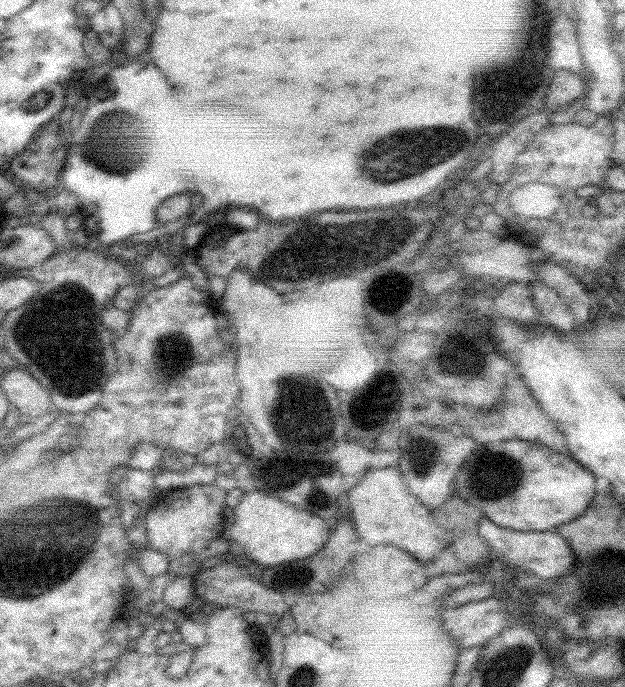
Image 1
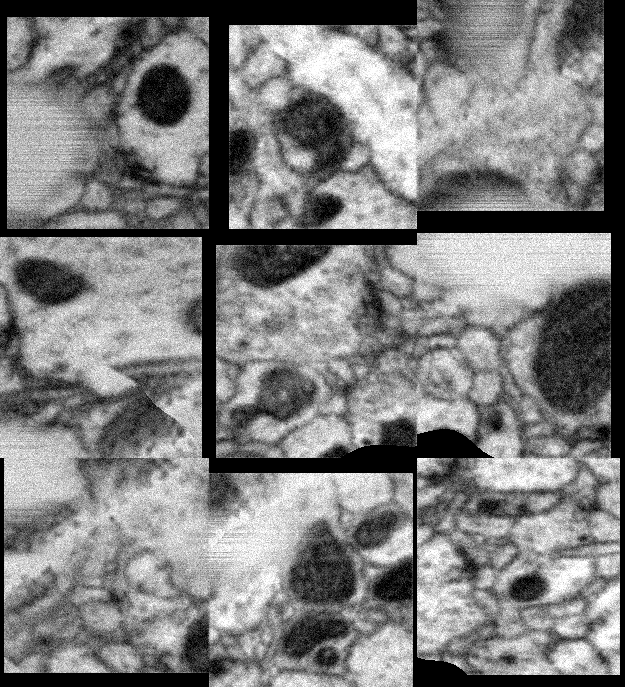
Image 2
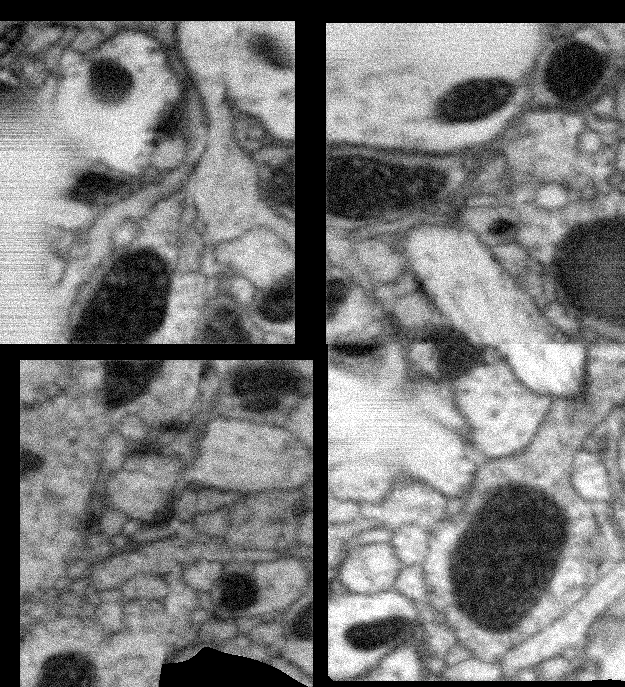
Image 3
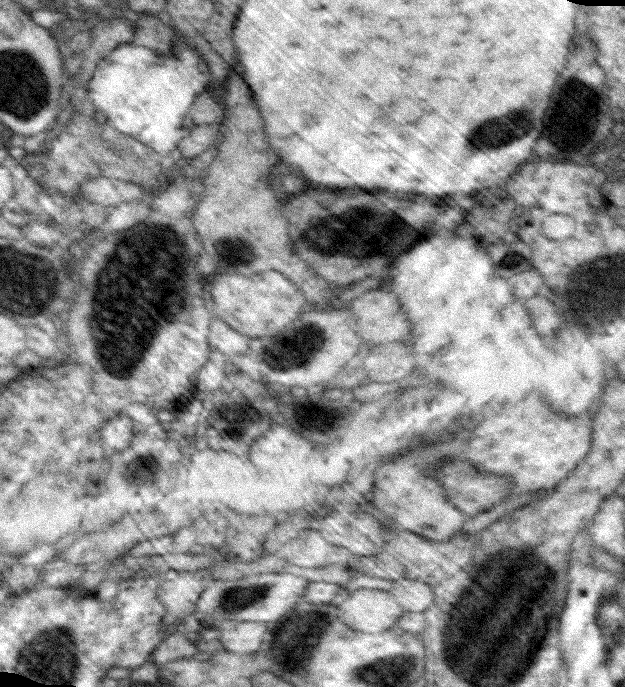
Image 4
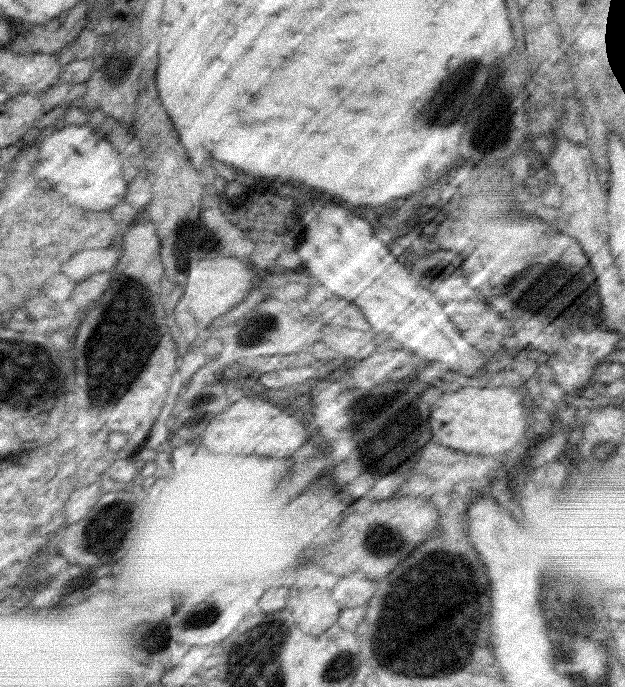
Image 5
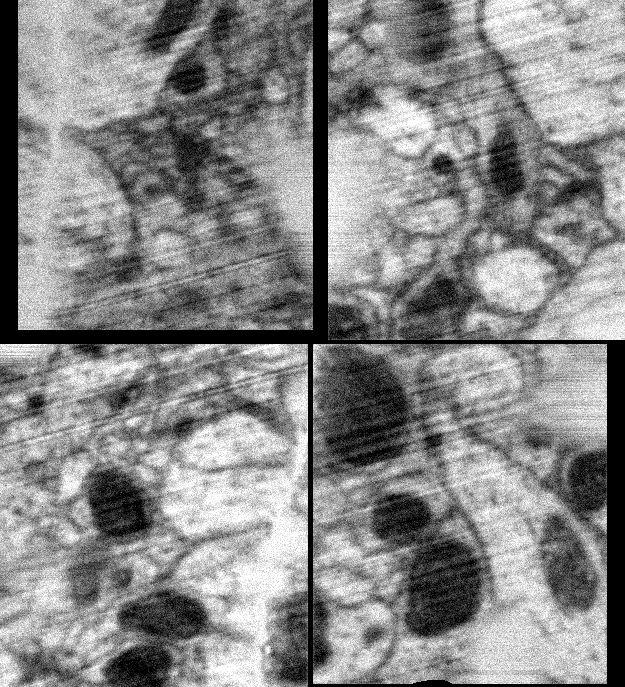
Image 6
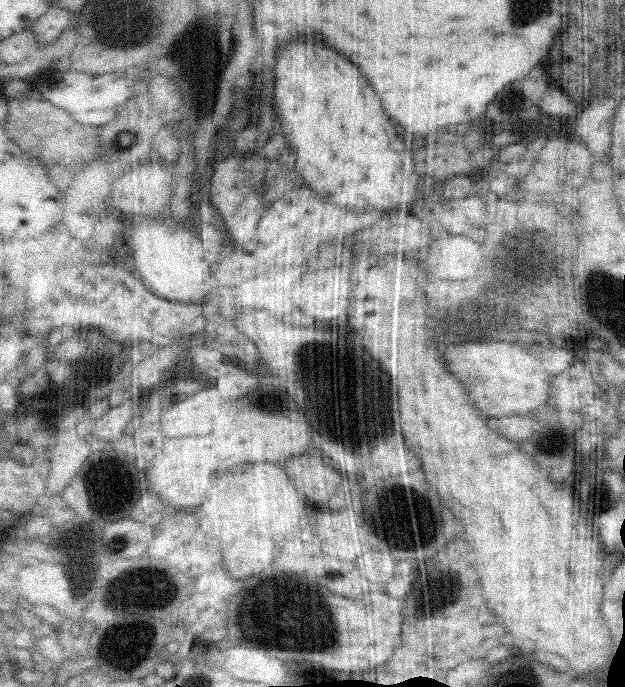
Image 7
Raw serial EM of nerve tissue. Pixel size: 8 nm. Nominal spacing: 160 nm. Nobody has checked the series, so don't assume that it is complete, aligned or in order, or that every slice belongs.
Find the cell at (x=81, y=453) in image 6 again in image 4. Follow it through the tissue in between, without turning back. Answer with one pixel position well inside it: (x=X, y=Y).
(x=117, y=434)

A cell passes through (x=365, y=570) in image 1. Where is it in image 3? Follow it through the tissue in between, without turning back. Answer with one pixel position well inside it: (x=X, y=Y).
(x=360, y=480)

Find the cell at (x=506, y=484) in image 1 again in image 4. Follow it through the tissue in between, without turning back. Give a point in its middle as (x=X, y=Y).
(x=546, y=449)

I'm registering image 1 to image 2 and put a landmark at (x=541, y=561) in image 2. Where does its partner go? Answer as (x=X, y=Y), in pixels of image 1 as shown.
(x=313, y=646)

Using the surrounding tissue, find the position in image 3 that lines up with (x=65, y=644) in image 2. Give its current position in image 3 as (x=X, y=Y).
(x=448, y=248)

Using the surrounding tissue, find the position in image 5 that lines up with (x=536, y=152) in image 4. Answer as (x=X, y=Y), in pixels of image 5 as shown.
(x=456, y=145)

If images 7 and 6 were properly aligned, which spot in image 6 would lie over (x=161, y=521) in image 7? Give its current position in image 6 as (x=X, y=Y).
(x=176, y=550)

